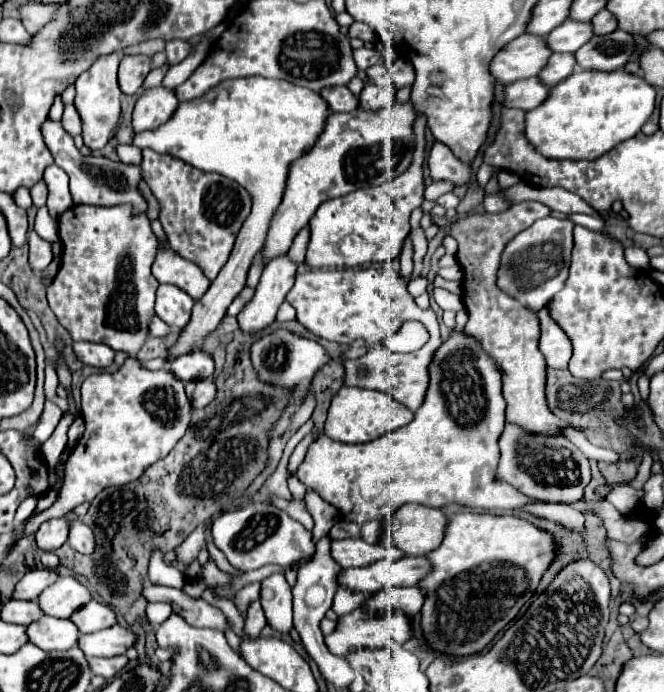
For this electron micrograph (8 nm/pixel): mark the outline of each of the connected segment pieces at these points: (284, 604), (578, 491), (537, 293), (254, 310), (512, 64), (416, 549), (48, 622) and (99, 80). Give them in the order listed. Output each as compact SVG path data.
M272 574L262 580L260 602L268 620L268 626L278 634L288 634L294 628L292 622L292 592L284 574Z
M506 426L500 438L500 466L498 476L512 484L518 492L522 492L528 498L540 500L540 502L556 502L556 504L574 504L584 498L584 488L588 486L592 472L588 458L566 438L538 438L532 434L526 434L526 430L518 430L518 426Z
M536 220L530 228L522 230L504 250L498 270L498 286L510 296L526 302L536 312L546 306L556 292L560 292L568 278L570 250L572 250L570 220Z
M280 254L268 262L268 266L262 272L260 284L256 286L252 302L248 302L238 314L242 330L260 332L276 320L278 306L284 302L290 286L294 286L296 270L298 264L292 262L288 254Z
M522 34L494 54L490 62L490 74L496 80L508 82L530 78L538 74L538 70L546 64L550 54L552 52L546 48L542 38Z
M406 504L388 518L382 540L400 548L406 556L424 556L442 542L446 516L442 510Z
M42 616L26 628L28 642L50 652L50 650L68 650L78 642L78 628L68 620Z
M110 54L106 58L100 58L98 62L94 62L94 66L90 66L84 74L78 76L76 80L76 98L74 98L74 106L82 118L82 138L84 144L90 150L100 150L106 146L106 142L112 138L112 130L116 130L118 122L120 122L120 88L118 88L118 64L120 64L120 56L118 54Z

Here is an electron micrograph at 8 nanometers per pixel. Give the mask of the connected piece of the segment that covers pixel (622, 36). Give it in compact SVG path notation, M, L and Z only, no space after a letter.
M616 28L606 36L592 36L580 50L576 50L576 64L584 70L616 70L622 68L636 48L634 38Z

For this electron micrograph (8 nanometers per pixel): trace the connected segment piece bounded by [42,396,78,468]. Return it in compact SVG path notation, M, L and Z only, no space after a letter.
M68 396L68 402L70 402L70 414L68 416L62 416L62 420L60 420L60 424L56 426L56 430L52 432L52 436L42 444L42 458L46 458L46 464L50 466L50 468L54 468L54 464L58 462L58 458L60 458L60 454L64 452L64 448L66 448L66 432L68 432L68 428L70 428L70 424L74 422L74 418L76 418L76 414L78 414L78 410L76 410L76 406L74 406L74 402L72 402L72 398Z

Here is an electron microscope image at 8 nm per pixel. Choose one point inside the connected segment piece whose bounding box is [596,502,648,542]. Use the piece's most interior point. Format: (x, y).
(619, 527)

